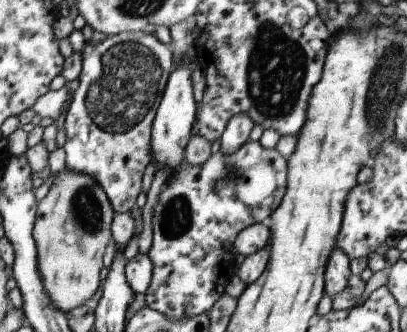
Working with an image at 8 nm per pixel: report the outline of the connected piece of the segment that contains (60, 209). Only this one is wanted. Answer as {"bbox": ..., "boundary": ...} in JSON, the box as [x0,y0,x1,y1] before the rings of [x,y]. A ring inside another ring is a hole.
{"bbox":[32,171,114,314],"boundary":[[[59,171],[45,196],[36,204],[32,237],[44,291],[52,305],[66,314],[83,304],[101,284],[101,256],[109,242],[114,210],[103,189],[88,174]]]}

